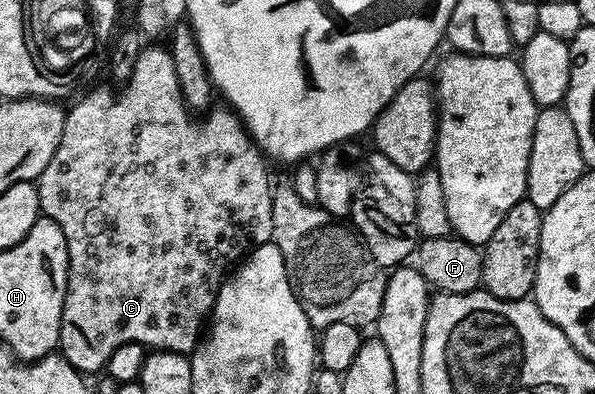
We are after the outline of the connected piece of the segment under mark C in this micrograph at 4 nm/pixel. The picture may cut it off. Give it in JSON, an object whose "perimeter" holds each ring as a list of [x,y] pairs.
{"perimeter":[[[165,47],[142,48],[133,74],[120,89],[118,97],[109,89],[93,89],[82,101],[74,103],[73,110],[70,108],[65,115],[63,139],[59,139],[59,147],[55,147],[51,163],[47,163],[35,182],[42,214],[59,223],[63,239],[67,239],[69,278],[57,343],[60,355],[82,375],[100,374],[108,366],[111,355],[116,349],[123,347],[123,343],[139,343],[149,351],[192,354],[202,340],[203,330],[213,312],[213,304],[217,302],[217,293],[221,290],[221,282],[225,280],[231,267],[236,266],[254,247],[268,245],[273,240],[270,166],[265,154],[254,143],[253,136],[247,132],[240,117],[232,109],[213,107],[200,119],[194,119],[185,106],[185,100],[179,91],[179,79],[175,79],[175,63]]]}

